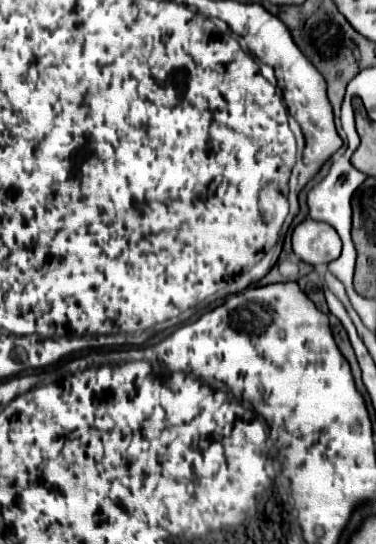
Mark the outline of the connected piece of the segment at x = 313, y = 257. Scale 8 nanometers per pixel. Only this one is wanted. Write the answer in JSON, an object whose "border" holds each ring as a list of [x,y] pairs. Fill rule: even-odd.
{"border":[[[307,217],[293,229],[293,251],[309,265],[331,263],[341,255],[341,239],[337,231],[321,221]]]}

